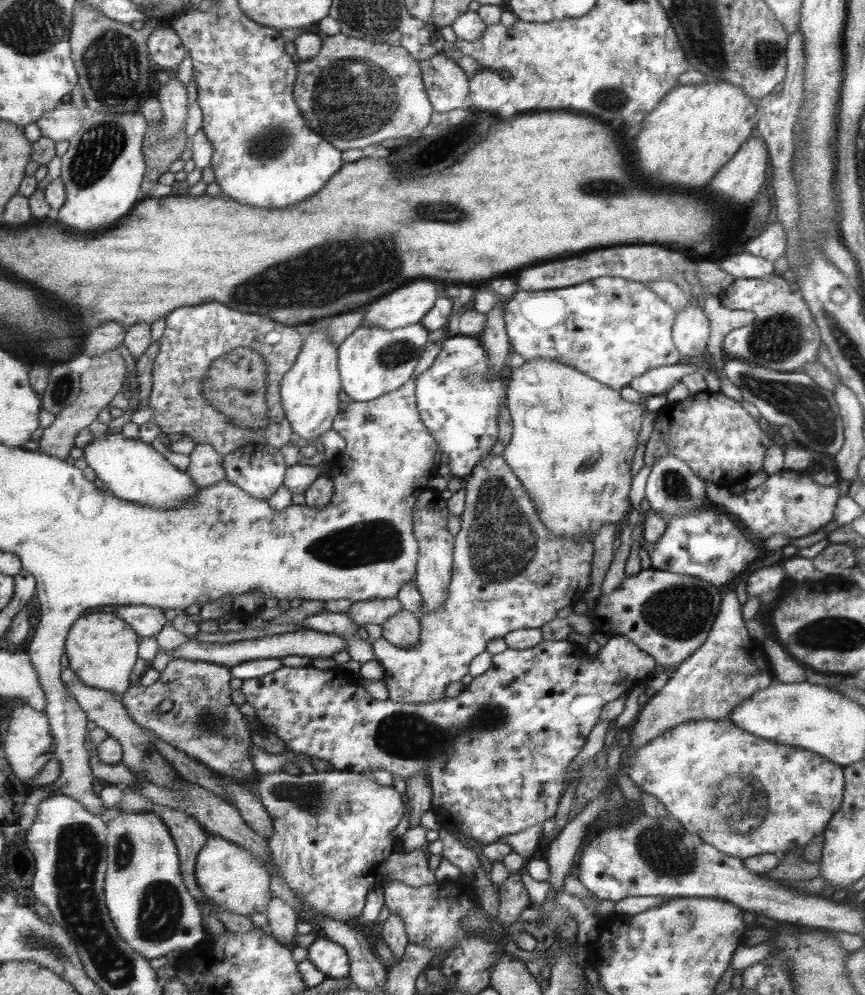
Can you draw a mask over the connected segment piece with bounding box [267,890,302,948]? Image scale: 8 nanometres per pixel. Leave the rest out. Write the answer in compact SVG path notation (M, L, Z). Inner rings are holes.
M273 890L272 893L273 896L270 900L269 910L267 910L268 922L272 928L272 934L285 946L293 946L294 948L295 934L297 934L297 922L300 922L302 919L293 906L291 906L288 902L285 902L285 900L283 900L279 895L275 895Z

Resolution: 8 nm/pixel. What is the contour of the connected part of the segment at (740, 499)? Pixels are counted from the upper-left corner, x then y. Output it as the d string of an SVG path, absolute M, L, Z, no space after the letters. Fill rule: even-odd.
M785 469L767 475L767 479L761 485L753 489L746 489L741 494L732 493L729 487L719 486L710 483L708 480L703 480L703 482L710 504L719 505L725 512L734 514L735 518L738 518L739 522L742 522L743 526L750 530L751 534L754 534L756 538L762 538L762 540L773 536L773 534L783 534L787 538L794 539L815 532L815 530L821 528L821 526L824 527L832 520L837 499L840 497L837 482L832 485L822 486L811 479L809 472L798 473Z

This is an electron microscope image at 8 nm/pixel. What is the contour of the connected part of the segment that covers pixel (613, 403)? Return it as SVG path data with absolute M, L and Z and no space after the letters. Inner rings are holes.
M535 358L524 362L520 367L512 369L508 377L505 403L510 416L512 434L501 455L525 489L530 502L534 503L534 510L537 510L538 518L541 518L547 529L550 529L550 533L557 538L587 538L591 541L600 526L621 523L621 518L629 510L629 486L631 486L631 472L629 470L631 470L631 459L635 454L635 448L637 448L641 409L644 408L644 405L641 403L629 404L629 402L621 400L616 390L581 374L574 367L557 362L553 358Z

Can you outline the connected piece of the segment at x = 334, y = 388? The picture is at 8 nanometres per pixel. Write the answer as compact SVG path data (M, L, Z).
M325 321L313 322L311 332L304 338L298 361L282 380L282 401L293 431L301 439L321 437L334 424L339 412L338 349L324 329Z

